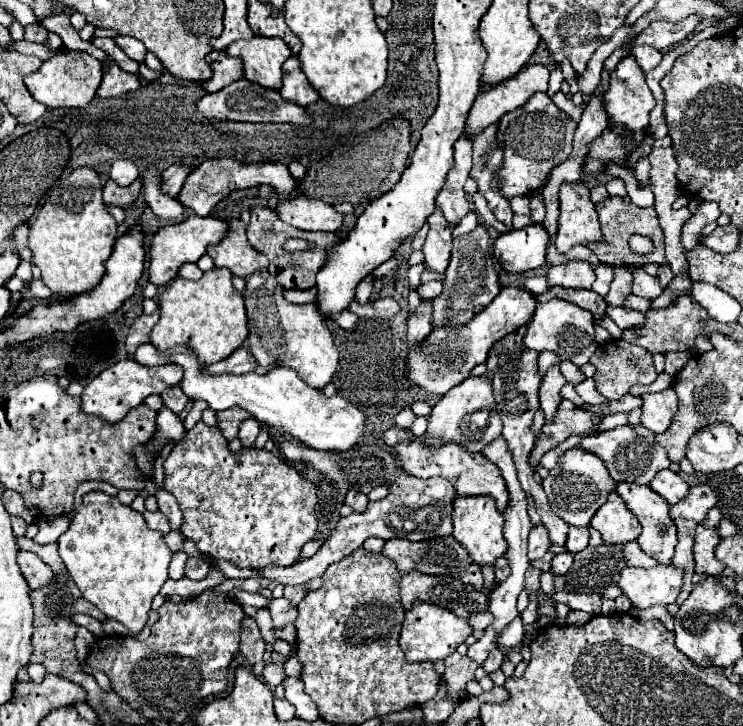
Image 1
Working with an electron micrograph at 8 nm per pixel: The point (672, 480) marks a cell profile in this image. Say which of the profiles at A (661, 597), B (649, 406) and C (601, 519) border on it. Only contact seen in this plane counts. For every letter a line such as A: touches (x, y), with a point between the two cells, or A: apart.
A: apart
B: apart
C: apart

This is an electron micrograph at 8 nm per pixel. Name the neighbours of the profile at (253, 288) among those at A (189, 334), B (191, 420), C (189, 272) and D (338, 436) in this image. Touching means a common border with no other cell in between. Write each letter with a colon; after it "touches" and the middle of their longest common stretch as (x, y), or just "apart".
A: touches (247, 317)
B: apart
C: apart
D: touches (299, 376)

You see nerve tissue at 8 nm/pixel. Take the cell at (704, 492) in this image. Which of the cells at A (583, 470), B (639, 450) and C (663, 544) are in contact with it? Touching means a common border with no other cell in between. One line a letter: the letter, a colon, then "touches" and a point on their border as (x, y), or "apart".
A: apart
B: apart
C: touches (669, 512)

